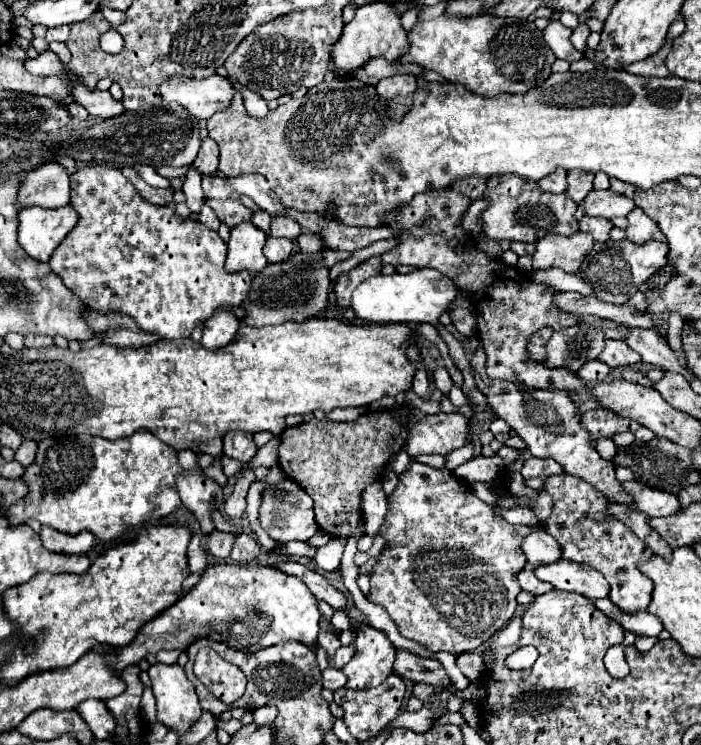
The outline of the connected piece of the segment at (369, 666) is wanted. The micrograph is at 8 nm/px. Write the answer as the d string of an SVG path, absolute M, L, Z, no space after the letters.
M352 624L352 628L356 630L356 656L342 668L342 672L348 676L346 686L348 688L374 688L378 684L382 684L382 680L386 680L392 674L392 664L394 664L394 652L396 648L392 646L392 642L388 640L388 636L372 626L356 626Z

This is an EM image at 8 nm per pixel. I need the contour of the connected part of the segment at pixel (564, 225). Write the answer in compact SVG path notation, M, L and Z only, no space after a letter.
M494 176L488 180L488 188L484 194L492 204L482 214L484 234L494 240L520 240L520 242L536 242L548 234L572 236L578 232L578 220L574 212L578 204L566 194L546 194L538 188L538 182L518 180L518 176Z

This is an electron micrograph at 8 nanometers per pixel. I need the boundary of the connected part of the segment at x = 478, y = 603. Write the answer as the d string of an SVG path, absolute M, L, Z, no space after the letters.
M412 460L406 472L400 474L396 490L388 496L388 512L378 530L386 542L374 570L370 572L368 600L388 610L402 636L420 642L430 652L450 652L456 656L472 652L484 646L514 616L518 606L516 596L522 590L516 576L526 564L520 544L536 530L544 530L544 524L508 524L504 518L494 514L492 506L474 496L472 488L460 482L450 470L438 470Z

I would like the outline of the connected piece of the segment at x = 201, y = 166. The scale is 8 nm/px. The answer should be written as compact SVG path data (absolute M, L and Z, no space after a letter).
M212 138L202 140L202 148L194 160L194 168L202 176L216 176L216 172L218 172L218 144Z

